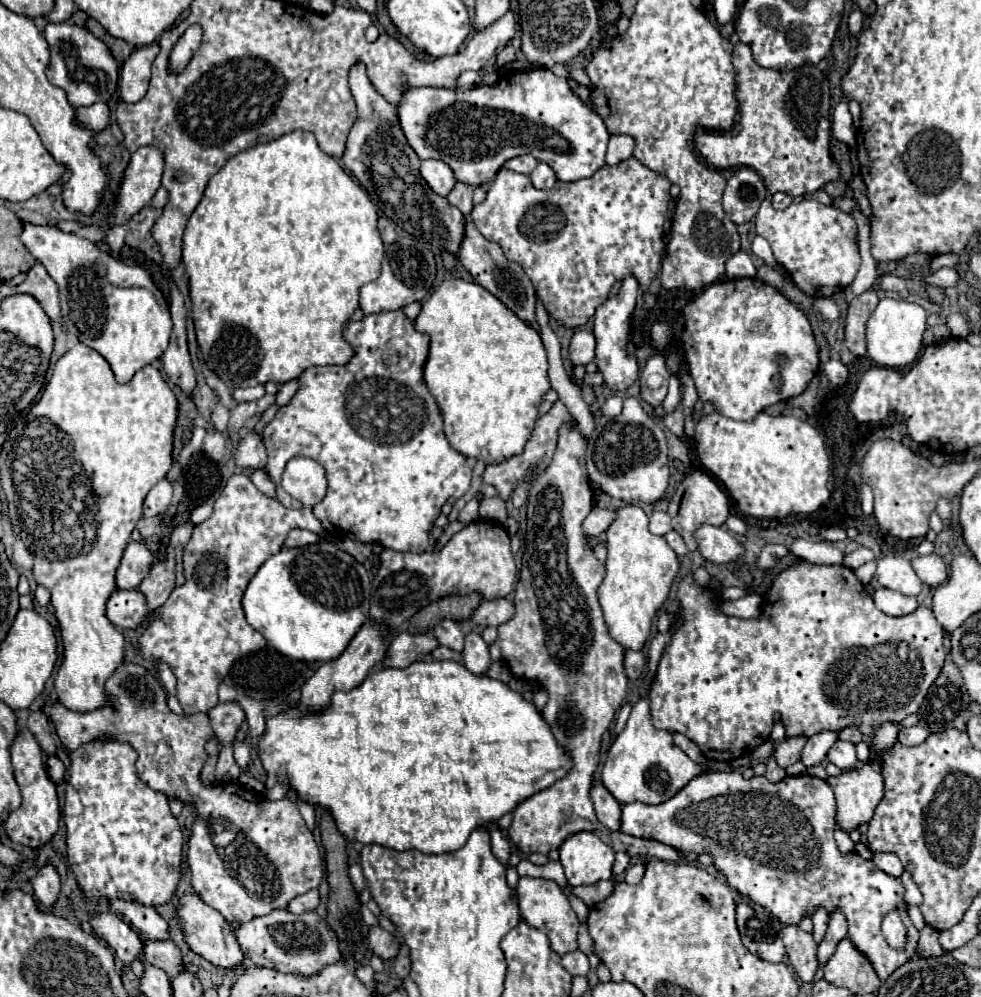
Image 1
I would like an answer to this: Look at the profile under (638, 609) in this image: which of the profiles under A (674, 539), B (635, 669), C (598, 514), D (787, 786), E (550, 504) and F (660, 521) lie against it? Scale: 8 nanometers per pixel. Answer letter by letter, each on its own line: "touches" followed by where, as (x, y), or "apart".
A: touches (670, 546)
B: touches (634, 650)
C: touches (609, 523)
D: apart
E: touches (603, 613)
F: touches (651, 531)

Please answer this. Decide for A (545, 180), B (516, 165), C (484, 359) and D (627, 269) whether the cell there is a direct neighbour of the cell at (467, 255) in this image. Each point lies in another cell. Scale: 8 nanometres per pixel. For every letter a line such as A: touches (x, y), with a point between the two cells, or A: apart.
A: apart
B: apart
C: touches (505, 305)
D: touches (504, 253)

